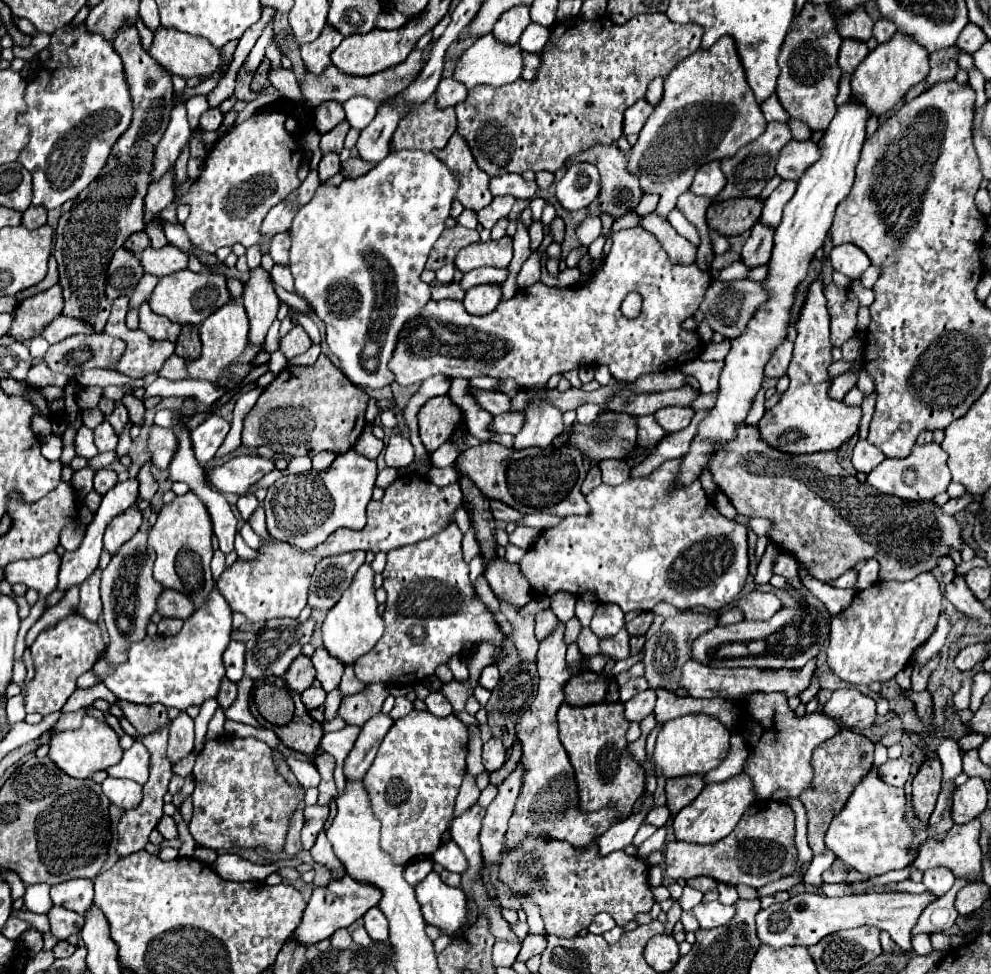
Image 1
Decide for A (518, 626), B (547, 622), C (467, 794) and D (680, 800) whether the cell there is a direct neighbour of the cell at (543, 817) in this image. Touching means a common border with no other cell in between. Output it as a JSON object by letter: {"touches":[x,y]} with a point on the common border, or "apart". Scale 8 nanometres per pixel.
{"A":{"touches":[537,653]},"B":{"touches":[549,633]},"C":"apart","D":"apart"}

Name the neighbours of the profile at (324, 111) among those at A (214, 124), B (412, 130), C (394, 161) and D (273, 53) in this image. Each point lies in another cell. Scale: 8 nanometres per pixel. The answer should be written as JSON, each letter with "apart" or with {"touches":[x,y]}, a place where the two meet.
{"A":"apart","B":"apart","C":"apart","D":"apart"}

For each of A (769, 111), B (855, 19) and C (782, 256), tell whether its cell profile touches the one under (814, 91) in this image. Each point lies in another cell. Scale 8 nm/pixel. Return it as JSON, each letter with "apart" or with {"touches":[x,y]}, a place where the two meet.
{"A":{"touches":[782,106]},"B":{"touches":[836,28]},"C":{"touches":[831,119]}}

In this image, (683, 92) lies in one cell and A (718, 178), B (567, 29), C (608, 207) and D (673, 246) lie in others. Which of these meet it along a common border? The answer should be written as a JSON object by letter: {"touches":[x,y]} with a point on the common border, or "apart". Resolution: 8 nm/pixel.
{"A":{"touches":[699,167]},"B":{"touches":[682,60]},"C":{"touches":[634,175]},"D":{"touches":[660,216]}}

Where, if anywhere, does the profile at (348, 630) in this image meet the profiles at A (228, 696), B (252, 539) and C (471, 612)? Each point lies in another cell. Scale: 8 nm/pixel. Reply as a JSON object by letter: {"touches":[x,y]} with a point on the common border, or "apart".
{"A":"apart","B":"apart","C":{"touches":[375,643]}}

